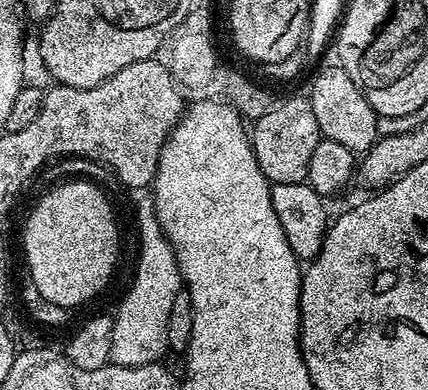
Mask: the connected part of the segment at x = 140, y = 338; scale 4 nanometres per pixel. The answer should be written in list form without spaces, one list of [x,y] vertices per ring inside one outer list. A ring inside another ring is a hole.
[[[144,201],[137,209],[136,223],[140,226],[140,256],[136,259],[136,272],[132,275],[132,284],[129,285],[120,308],[114,311],[112,321],[111,362],[122,367],[137,367],[147,363],[160,363],[163,360],[164,351],[169,350],[166,321],[170,317],[170,308],[174,305],[174,297],[178,297],[182,290],[182,276],[180,267],[176,264],[176,255],[172,252],[172,246],[168,244],[168,238],[164,235],[160,222],[156,220],[156,208],[151,202]]]

